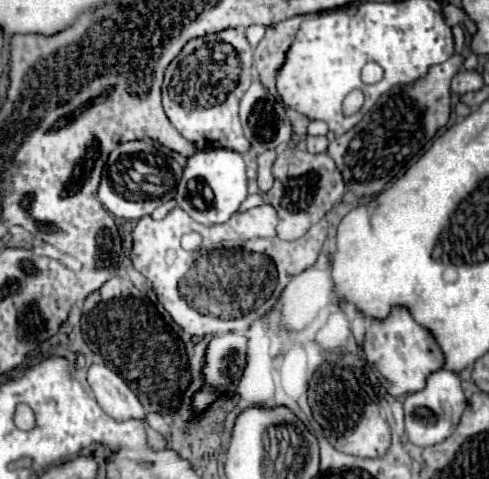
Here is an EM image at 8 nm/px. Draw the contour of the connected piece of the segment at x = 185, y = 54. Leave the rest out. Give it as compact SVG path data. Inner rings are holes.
M242 28L222 30L218 34L190 40L170 62L164 84L162 104L172 126L200 150L230 148L248 152L250 142L242 134L238 102L252 82L252 48Z

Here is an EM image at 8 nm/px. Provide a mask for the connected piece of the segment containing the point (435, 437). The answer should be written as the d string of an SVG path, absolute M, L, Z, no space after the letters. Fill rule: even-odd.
M444 368L430 374L424 390L408 394L404 398L404 424L406 424L408 440L420 448L434 446L434 444L446 440L454 432L464 406L466 406L466 396L462 392L458 374L444 370Z

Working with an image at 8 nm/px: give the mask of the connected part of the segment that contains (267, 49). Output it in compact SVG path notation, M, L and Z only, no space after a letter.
M290 18L284 22L278 22L266 30L266 36L258 44L254 52L254 66L258 70L258 76L262 84L268 90L276 90L274 78L278 70L282 68L282 62L286 62L286 50L294 42L294 34L298 32L298 26L304 22L304 18Z

